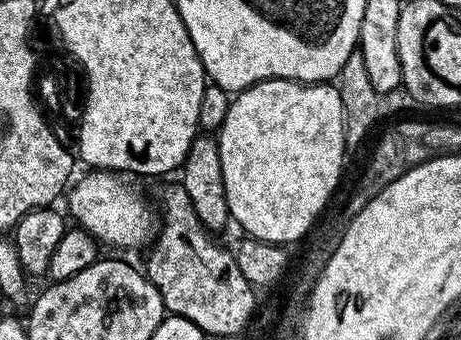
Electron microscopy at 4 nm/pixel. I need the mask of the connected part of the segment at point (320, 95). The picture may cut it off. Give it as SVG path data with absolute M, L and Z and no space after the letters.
M269 78L241 91L231 101L228 116L217 131L220 168L224 176L226 203L231 219L249 237L265 242L298 242L323 217L322 209L342 178L342 157L348 153L342 119L342 101L337 85L292 82Z

